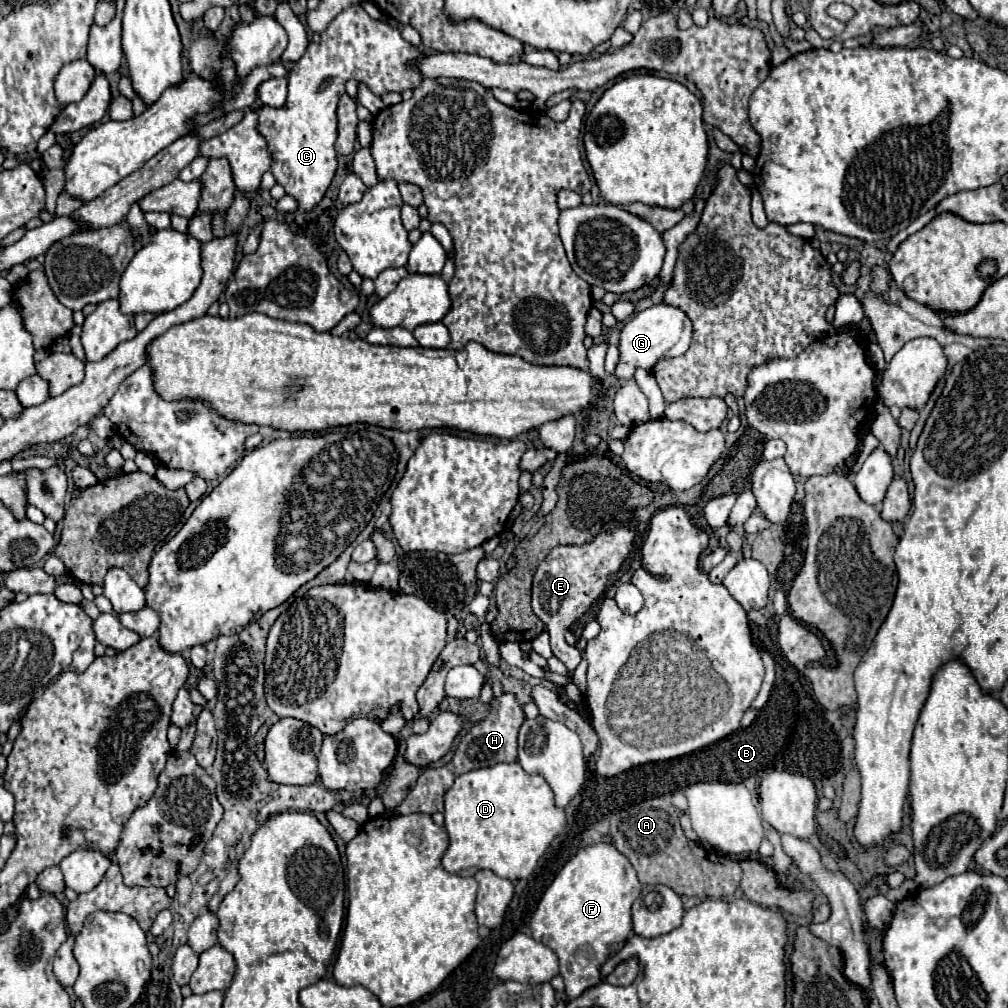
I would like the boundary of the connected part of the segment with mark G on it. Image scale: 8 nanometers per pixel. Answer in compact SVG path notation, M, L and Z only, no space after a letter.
M656 303L640 313L636 313L620 333L620 361L616 367L618 379L630 379L634 375L634 369L644 367L652 369L660 359L666 357L680 357L688 351L692 341L692 321L680 307L672 307L666 303Z

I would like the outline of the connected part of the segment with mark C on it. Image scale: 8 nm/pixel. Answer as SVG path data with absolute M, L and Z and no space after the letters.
M352 5L338 13L322 31L322 41L308 45L300 61L294 63L288 75L286 103L276 109L256 109L258 131L272 155L270 171L286 195L296 199L300 211L312 211L322 201L336 173L336 107L344 93L344 83L348 79L364 81L376 95L414 89L422 75L416 69L408 69L408 63L420 57L424 53L412 47L400 35L400 29L372 19L360 5Z

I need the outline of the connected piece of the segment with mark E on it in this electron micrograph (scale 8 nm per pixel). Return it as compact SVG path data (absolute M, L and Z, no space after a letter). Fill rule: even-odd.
M620 527L612 533L600 533L594 541L578 547L556 545L534 573L532 611L536 613L538 619L542 619L546 631L550 633L550 645L554 657L558 657L570 673L578 667L582 653L564 641L564 633L580 615L586 613L586 609L594 603L594 599L600 593L604 593L608 577L620 569L620 565L632 551L632 541L634 541L634 529Z

